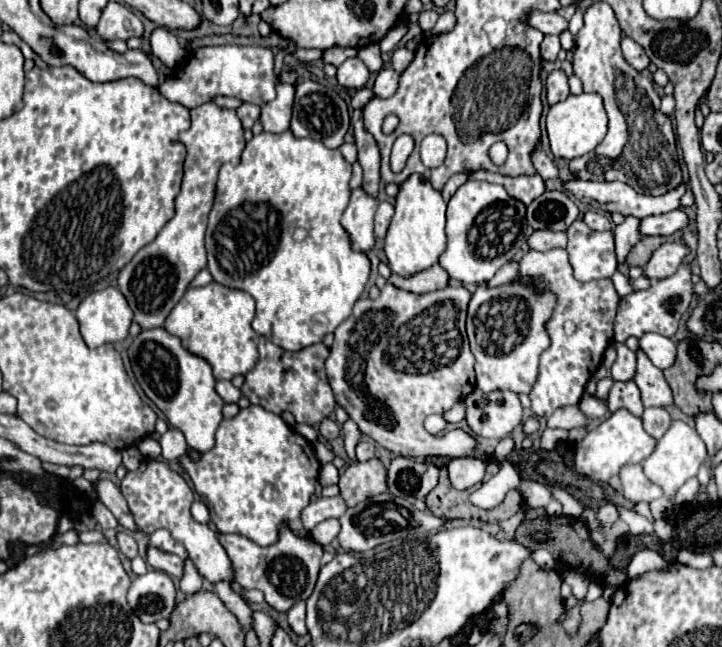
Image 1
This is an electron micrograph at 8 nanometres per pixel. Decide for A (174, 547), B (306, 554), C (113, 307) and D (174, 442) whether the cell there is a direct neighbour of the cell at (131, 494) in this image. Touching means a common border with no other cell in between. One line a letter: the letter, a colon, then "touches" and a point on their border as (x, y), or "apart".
A: touches (172, 537)
B: touches (228, 555)
C: apart
D: touches (166, 460)

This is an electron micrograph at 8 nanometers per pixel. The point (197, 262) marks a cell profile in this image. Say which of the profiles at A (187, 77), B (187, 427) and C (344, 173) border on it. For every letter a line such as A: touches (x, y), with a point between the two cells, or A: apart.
A: touches (200, 104)
B: touches (152, 327)
C: touches (213, 201)

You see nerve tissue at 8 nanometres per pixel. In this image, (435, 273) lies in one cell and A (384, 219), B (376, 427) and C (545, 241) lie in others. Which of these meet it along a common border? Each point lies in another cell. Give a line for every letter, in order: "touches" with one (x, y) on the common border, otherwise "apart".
A: apart
B: touches (413, 291)
C: apart

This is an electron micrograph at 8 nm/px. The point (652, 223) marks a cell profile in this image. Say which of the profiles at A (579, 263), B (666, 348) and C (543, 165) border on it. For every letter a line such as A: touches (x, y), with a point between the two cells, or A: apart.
A: apart
B: apart
C: apart

